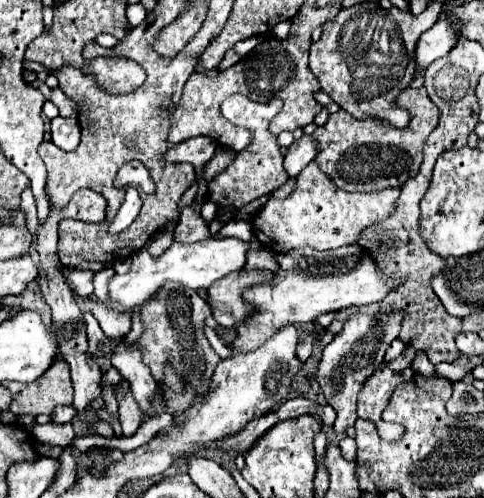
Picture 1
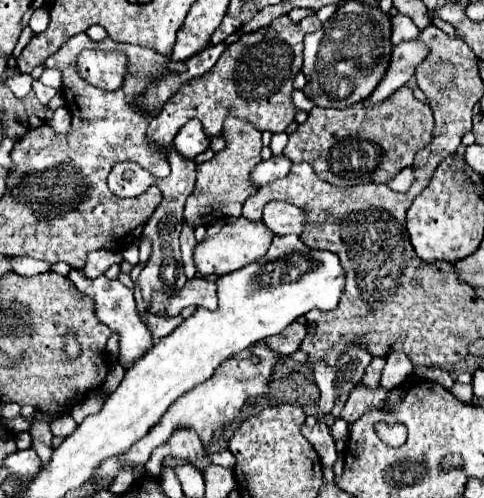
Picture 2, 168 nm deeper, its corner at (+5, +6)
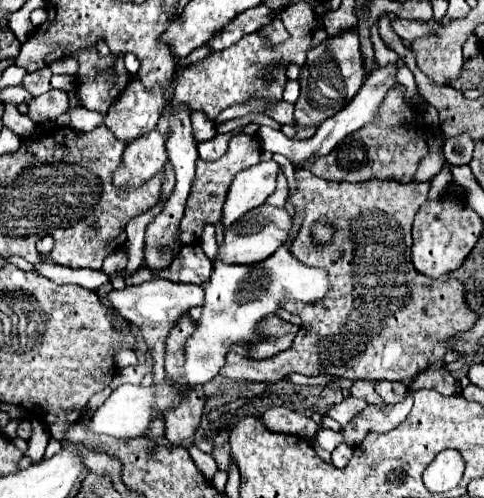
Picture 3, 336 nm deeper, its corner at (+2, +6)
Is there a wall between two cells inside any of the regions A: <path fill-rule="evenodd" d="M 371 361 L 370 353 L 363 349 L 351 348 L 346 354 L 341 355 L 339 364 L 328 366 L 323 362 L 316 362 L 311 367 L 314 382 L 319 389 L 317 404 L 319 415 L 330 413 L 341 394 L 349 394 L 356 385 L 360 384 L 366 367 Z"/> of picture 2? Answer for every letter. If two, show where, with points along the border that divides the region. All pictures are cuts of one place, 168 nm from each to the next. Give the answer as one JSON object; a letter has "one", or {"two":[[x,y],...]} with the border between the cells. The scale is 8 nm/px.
{"A":"one"}

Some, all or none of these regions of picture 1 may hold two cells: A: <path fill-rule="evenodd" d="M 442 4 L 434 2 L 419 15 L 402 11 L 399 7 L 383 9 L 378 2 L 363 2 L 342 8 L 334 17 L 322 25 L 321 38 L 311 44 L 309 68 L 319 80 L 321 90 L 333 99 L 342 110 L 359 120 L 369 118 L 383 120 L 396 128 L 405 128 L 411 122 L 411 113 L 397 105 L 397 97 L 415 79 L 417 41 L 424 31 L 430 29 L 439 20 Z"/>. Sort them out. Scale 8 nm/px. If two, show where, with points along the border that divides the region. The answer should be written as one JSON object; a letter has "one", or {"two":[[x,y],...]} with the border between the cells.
{"A":"one"}

